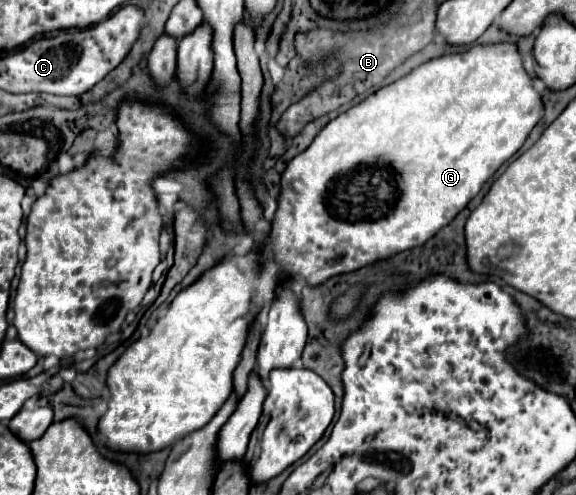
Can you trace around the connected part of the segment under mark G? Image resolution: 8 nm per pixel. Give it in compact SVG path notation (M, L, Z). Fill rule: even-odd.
M505 42L505 44L491 44L491 46L473 46L469 52L449 54L449 56L435 58L435 60L431 60L427 64L421 64L413 72L403 76L401 80L397 80L397 82L393 82L389 86L383 86L375 94L367 96L359 106L353 106L345 114L341 114L335 120L331 120L317 134L313 144L305 152L297 154L287 164L285 172L281 174L281 192L279 192L279 198L277 198L277 210L273 214L271 230L267 234L265 246L253 248L245 256L233 254L229 258L223 258L213 268L203 272L199 276L199 280L195 280L191 286L187 286L185 290L181 290L175 296L175 300L171 302L167 314L157 320L157 324L153 326L151 334L147 338L141 338L141 340L133 342L123 352L123 356L109 368L107 386L109 386L109 392L111 392L111 400L109 400L109 410L105 412L105 416L99 422L99 432L107 438L107 446L109 448L117 448L121 452L149 454L149 452L157 452L157 450L163 450L167 446L173 446L173 442L177 442L177 438L183 438L185 434L191 434L193 430L199 430L201 426L205 426L205 422L209 422L209 418L213 418L213 414L229 398L231 388L233 388L233 370L237 368L241 352L245 348L249 326L253 324L253 320L259 316L259 312L263 308L271 306L271 302L275 300L273 292L277 290L277 284L283 278L291 278L293 280L295 276L301 276L307 286L319 286L319 284L327 282L333 276L349 274L349 272L355 272L355 270L359 270L363 266L369 266L369 264L373 264L377 260L391 258L393 254L399 254L403 250L411 250L415 246L423 246L429 238L433 238L437 234L437 230L447 226L469 204L469 200L479 194L479 190L487 182L487 178L491 178L499 170L499 166L505 160L509 160L523 146L525 138L529 136L529 132L533 130L533 126L539 122L541 116L543 116L541 98L531 86L531 78L529 78L529 74L523 68L523 62L521 62L521 56L517 52L517 46L511 44L511 42ZM289 254L291 254L291 266L285 264L285 260L289 260L287 258Z

